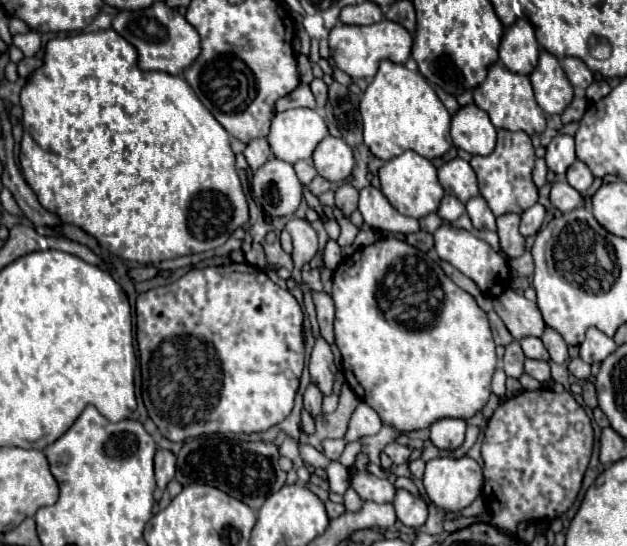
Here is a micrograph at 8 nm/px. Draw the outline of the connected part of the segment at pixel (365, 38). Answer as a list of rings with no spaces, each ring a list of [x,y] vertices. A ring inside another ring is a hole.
[[[379,21],[373,25],[345,25],[345,23],[337,23],[331,31],[329,31],[329,47],[331,47],[331,57],[335,61],[335,65],[345,71],[347,75],[351,75],[353,79],[371,79],[377,69],[379,63],[383,59],[389,59],[393,63],[405,63],[411,55],[411,45],[413,39],[409,35],[409,31],[405,27],[401,27],[399,23],[393,21]]]

